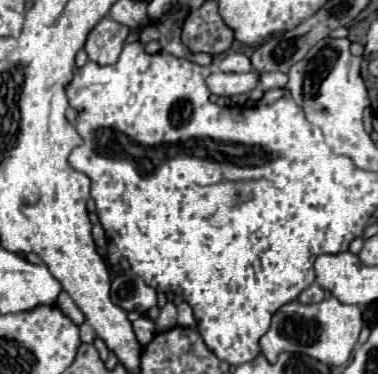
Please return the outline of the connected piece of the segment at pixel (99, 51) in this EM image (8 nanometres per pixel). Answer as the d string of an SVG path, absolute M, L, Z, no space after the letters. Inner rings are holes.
M105 16L87 36L85 52L89 60L101 66L115 64L129 34L131 34L131 28L115 22L111 16Z

